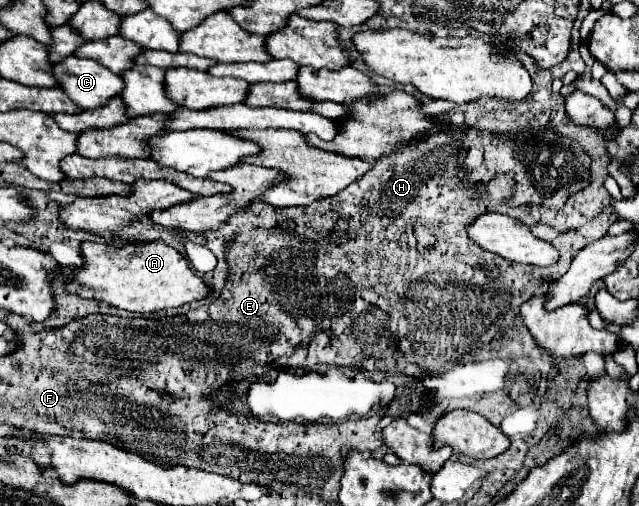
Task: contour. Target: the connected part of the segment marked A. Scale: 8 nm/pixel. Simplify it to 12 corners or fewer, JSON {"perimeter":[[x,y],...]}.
{"perimeter":[[163,241],[81,243],[63,289],[133,313],[209,293]]}

